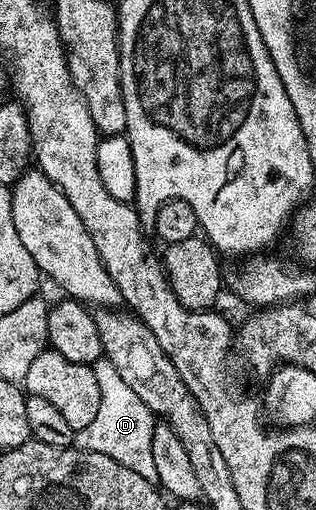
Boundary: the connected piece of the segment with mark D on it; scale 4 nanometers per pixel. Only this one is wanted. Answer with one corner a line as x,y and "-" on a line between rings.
102,356
99,361
92,363
95,372
95,380
99,383
99,416
91,420
87,428
76,431
75,442
80,449
97,452
103,456
109,456
123,468
131,468
131,472
139,472
148,482
156,483
154,457
151,456
152,432
155,425
155,415
149,411
147,404
135,396
119,376
115,364

